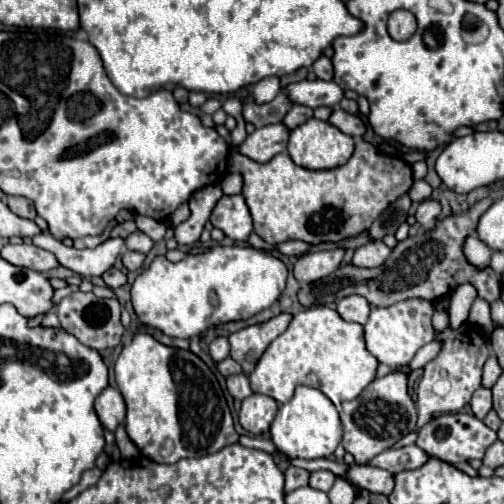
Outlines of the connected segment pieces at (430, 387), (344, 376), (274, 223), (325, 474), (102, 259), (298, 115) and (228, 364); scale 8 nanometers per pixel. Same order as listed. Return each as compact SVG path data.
M464 325L460 329L452 329L452 327L446 327L444 331L436 331L436 341L442 343L438 355L424 365L424 373L422 373L422 379L418 383L418 389L416 389L416 395L418 395L418 413L420 413L420 419L418 419L418 425L424 425L430 415L434 413L456 413L460 411L470 399L472 399L472 393L480 387L480 379L482 379L482 367L486 363L486 359L490 357L488 353L488 347L482 339L482 345L480 341L476 339L478 333Z
M312 307L292 317L288 329L268 345L268 349L256 363L256 369L248 377L254 393L270 395L280 403L286 403L294 395L294 389L298 385L308 385L308 387L320 389L338 407L342 401L354 399L360 395L360 391L374 379L376 367L378 367L378 359L370 355L368 349L364 347L364 331L358 323L344 321L330 307Z
M358 139L350 161L326 171L298 167L288 153L278 153L266 163L256 163L240 153L230 153L228 167L244 179L242 195L254 219L254 231L268 243L302 239L312 245L340 243L366 231L372 221L412 187L412 169L396 155L384 155L374 145Z
M312 471L312 473L310 473L310 481L308 481L308 485L310 485L312 489L328 491L328 489L332 487L334 479L336 479L336 475L330 473L330 471Z
M38 233L32 237L32 243L40 249L46 249L56 255L58 263L82 277L94 275L100 277L104 271L108 271L116 257L120 255L120 249L124 245L124 239L106 239L94 249L76 249L76 247L66 247L62 241L54 239L50 233Z
M294 105L294 107L286 113L286 117L284 117L282 125L284 125L284 127L288 127L288 129L292 131L294 127L302 125L302 123L304 123L304 121L308 121L310 117L312 117L312 109L310 109L310 107L304 107L304 105Z
M226 357L224 361L218 363L218 371L220 371L224 377L228 377L228 375L232 375L232 373L240 373L242 367L240 367L232 357Z

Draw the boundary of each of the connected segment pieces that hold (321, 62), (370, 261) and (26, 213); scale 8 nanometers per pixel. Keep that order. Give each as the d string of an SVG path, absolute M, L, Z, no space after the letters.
M318 57L316 61L314 61L314 65L312 65L312 71L316 73L316 77L318 79L324 79L324 81L330 81L332 79L332 73L334 73L334 69L332 69L332 61L328 59L328 57Z
M372 241L356 249L352 263L356 267L378 267L384 263L388 253L390 253L390 247L386 247L384 241Z
M8 197L6 203L8 203L8 207L10 207L18 217L36 219L36 209L34 209L32 201L28 201L26 197Z

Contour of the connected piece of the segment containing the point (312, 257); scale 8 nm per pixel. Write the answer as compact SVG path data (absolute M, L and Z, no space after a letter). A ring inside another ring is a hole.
M332 249L332 251L312 251L302 257L298 257L294 265L294 277L300 283L312 283L322 277L328 277L342 261L344 249Z

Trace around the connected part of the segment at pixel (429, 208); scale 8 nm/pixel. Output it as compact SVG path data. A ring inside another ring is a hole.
M426 199L426 201L422 201L422 203L418 205L416 221L418 221L422 227L430 229L430 227L434 227L440 211L442 211L442 205L440 205L436 199Z

